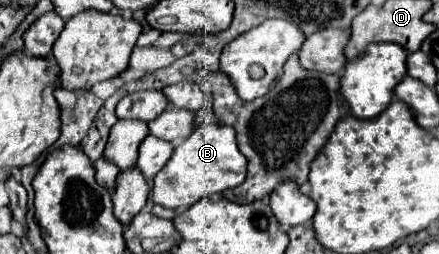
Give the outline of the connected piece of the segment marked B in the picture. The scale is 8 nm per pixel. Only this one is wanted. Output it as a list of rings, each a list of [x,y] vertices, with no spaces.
[[[218,123],[200,125],[186,141],[182,141],[174,149],[174,155],[162,167],[162,171],[156,173],[150,201],[166,209],[192,207],[202,197],[222,193],[224,189],[234,189],[236,185],[240,185],[246,179],[246,165],[248,159],[244,159],[238,149],[234,127]]]

